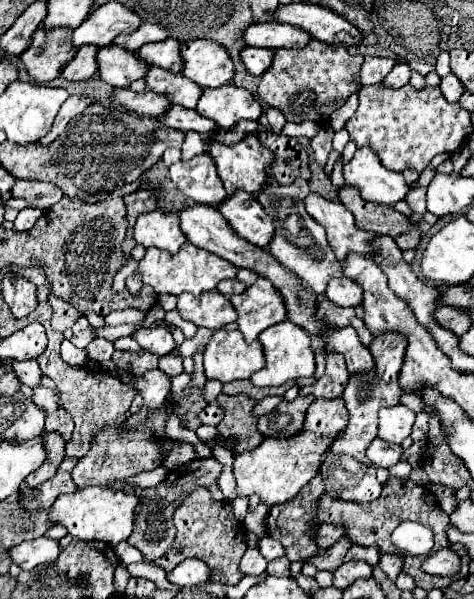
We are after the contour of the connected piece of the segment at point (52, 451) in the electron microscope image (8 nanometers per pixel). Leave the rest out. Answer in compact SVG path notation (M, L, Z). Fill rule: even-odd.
M45 431L45 433L41 435L41 439L43 439L43 447L45 447L47 459L43 461L43 465L41 465L37 471L33 471L31 475L27 475L25 483L27 483L29 489L39 487L39 485L45 483L51 475L55 475L59 463L61 463L63 457L65 457L65 439L63 439L59 433L47 433L47 431Z

